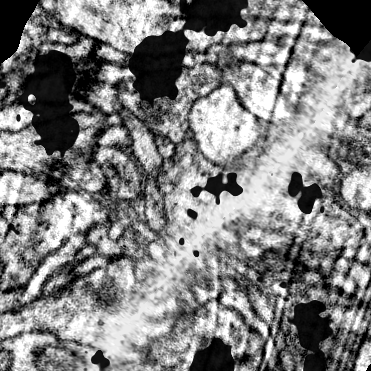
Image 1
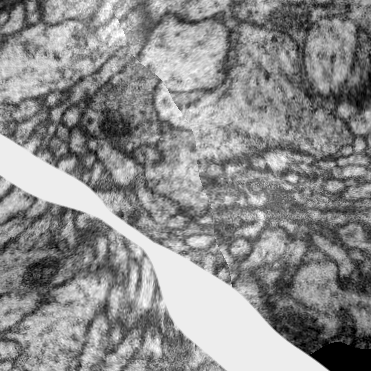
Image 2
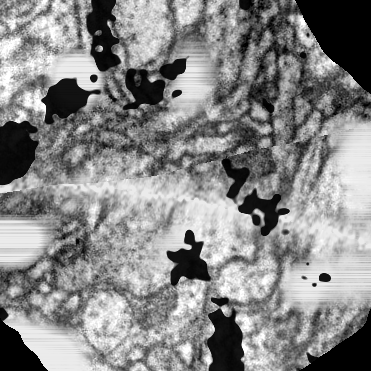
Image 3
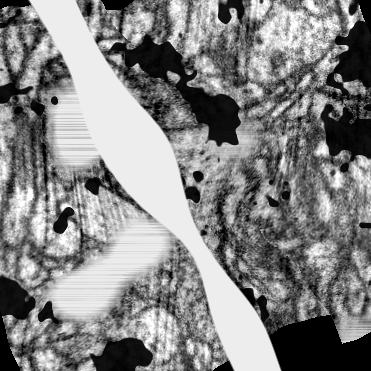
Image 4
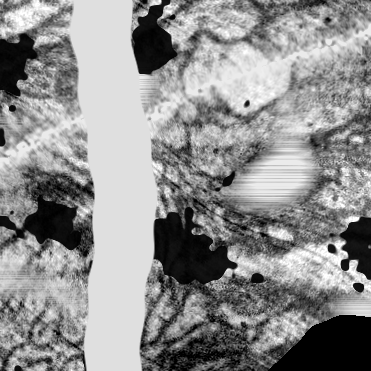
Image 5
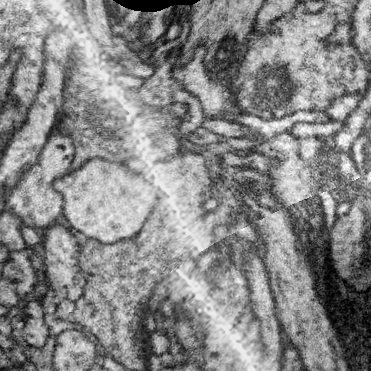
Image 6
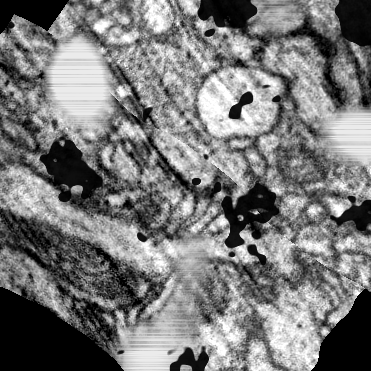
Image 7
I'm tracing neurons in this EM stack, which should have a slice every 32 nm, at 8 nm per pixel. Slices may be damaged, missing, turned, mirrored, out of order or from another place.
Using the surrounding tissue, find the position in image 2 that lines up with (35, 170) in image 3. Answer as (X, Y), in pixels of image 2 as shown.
(249, 193)

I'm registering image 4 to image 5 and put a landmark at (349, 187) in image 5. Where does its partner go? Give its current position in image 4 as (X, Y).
(318, 262)

